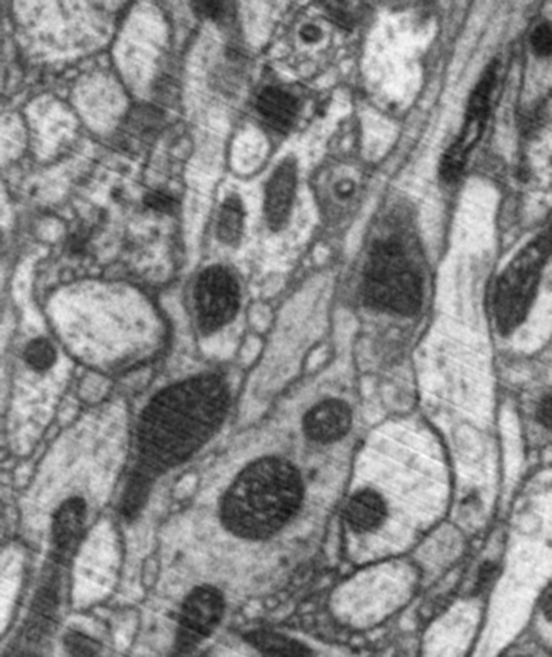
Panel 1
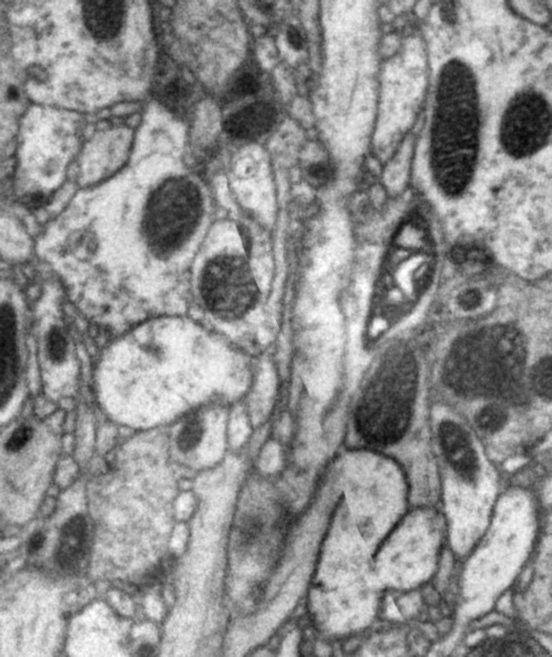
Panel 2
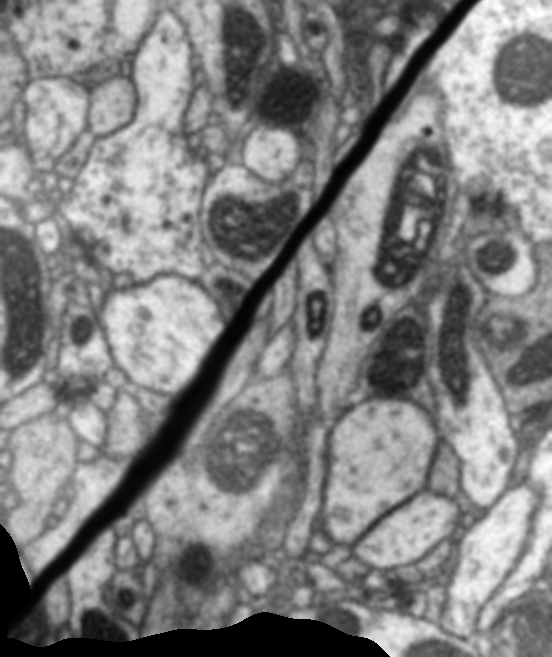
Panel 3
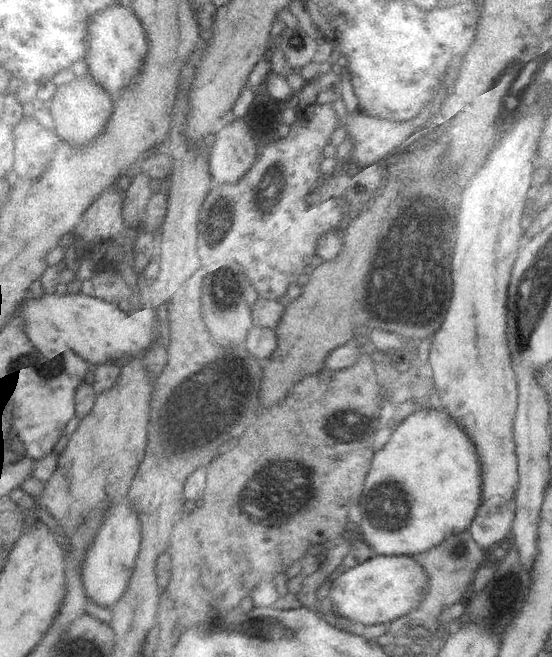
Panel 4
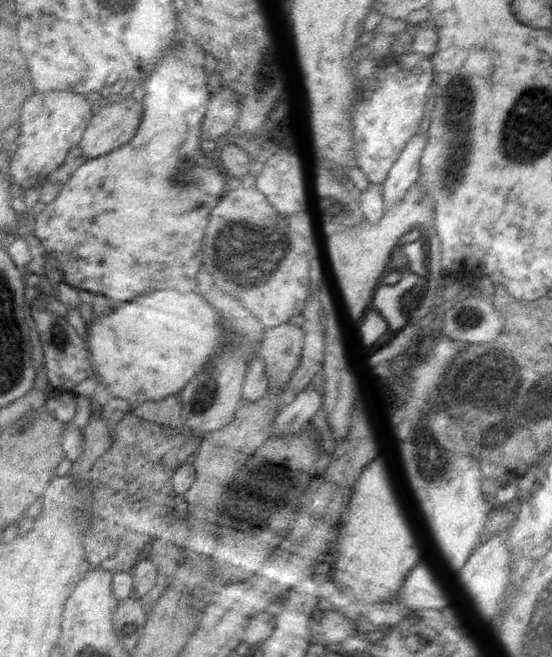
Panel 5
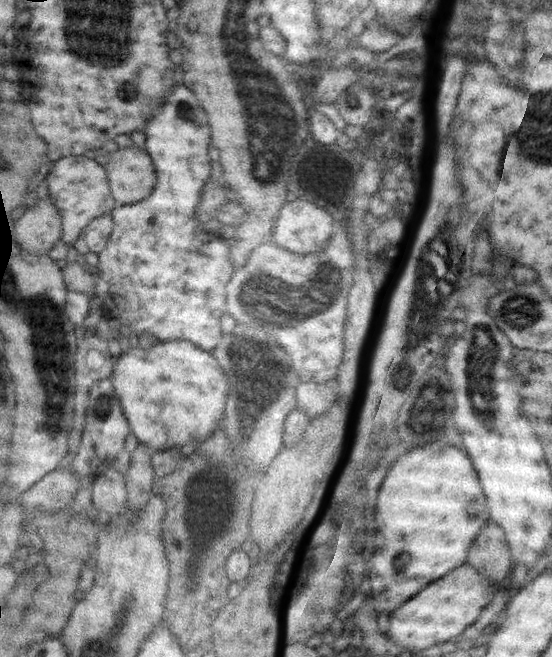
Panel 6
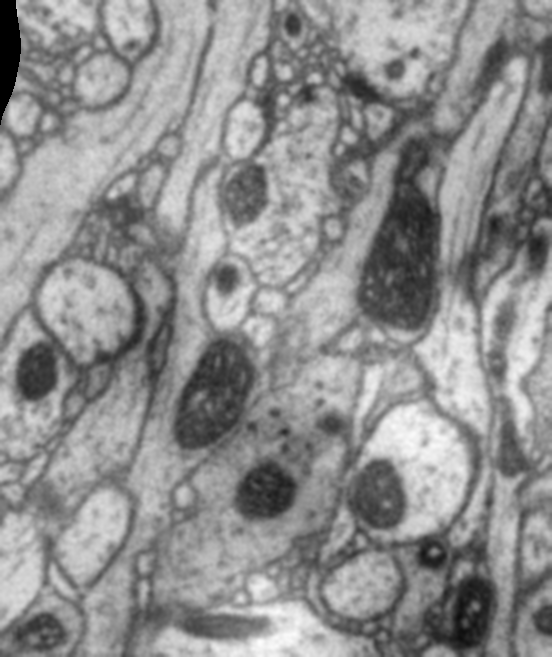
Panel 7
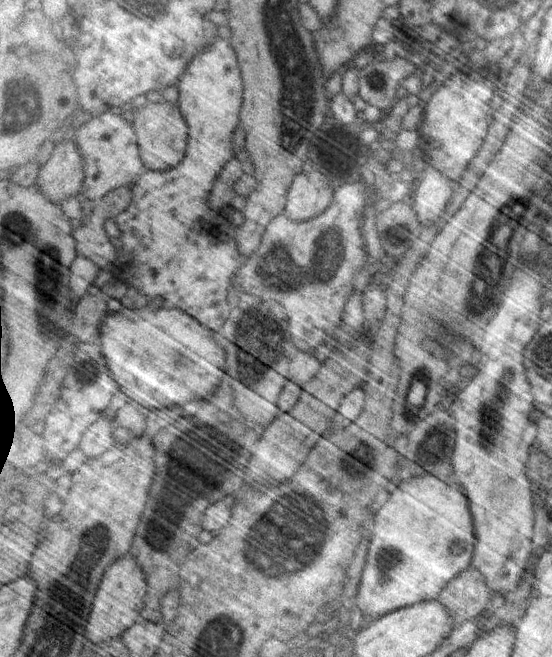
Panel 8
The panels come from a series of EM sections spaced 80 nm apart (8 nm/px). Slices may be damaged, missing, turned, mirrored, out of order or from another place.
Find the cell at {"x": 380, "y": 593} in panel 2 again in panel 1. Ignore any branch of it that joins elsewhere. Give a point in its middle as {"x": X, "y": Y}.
{"x": 401, "y": 485}

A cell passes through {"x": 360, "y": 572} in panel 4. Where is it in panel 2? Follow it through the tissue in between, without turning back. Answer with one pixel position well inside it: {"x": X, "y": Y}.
{"x": 412, "y": 555}

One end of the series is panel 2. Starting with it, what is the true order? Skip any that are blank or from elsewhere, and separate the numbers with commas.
2, 5, 3, 6, 8, 1, 4, 7

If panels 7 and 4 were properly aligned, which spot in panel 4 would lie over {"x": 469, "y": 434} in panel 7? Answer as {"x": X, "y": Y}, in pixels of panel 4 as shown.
{"x": 488, "y": 432}

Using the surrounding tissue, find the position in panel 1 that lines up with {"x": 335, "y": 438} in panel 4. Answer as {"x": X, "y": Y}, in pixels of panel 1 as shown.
{"x": 317, "y": 437}

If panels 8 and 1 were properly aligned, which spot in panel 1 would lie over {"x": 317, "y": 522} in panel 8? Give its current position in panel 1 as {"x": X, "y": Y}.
{"x": 288, "y": 481}

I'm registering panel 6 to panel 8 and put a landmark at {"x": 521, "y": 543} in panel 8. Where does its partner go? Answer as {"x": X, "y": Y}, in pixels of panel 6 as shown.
{"x": 538, "y": 494}

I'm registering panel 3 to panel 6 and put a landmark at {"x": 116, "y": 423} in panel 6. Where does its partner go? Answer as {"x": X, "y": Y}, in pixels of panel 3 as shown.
{"x": 95, "y": 353}

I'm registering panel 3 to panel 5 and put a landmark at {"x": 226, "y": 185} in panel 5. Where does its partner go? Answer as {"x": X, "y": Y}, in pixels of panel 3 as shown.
{"x": 215, "y": 167}

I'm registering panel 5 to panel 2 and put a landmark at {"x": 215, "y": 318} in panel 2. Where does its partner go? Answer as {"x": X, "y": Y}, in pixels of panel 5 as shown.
{"x": 227, "y": 291}

